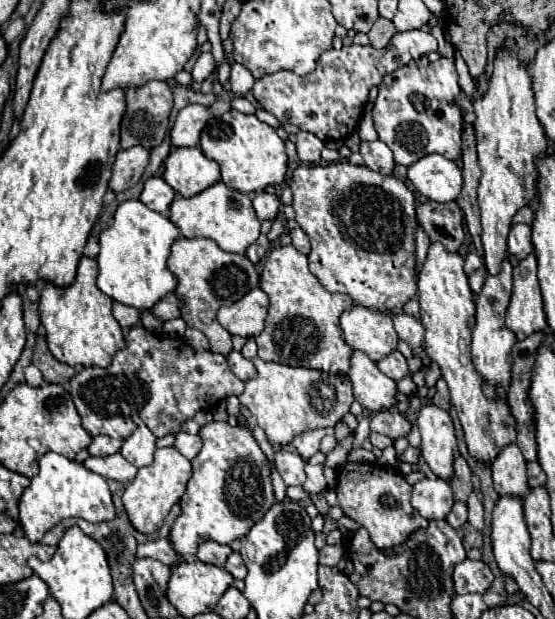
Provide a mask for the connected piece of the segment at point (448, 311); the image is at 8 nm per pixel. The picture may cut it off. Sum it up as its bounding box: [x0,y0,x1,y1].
[418,241,516,461]

